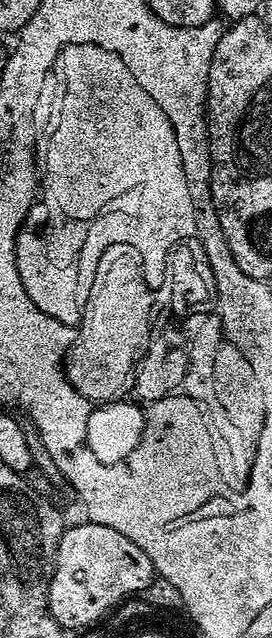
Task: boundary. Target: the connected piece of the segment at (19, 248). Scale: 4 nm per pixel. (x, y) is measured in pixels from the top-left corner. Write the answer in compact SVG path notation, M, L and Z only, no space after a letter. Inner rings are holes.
M34 225L34 235L21 235L16 237L16 270L22 279L22 287L26 287L26 295L34 299L34 307L54 319L58 319L63 325L79 326L83 319L82 299L76 295L76 283L74 283L74 251L68 251L68 243L64 243L64 249L56 249L58 253L50 253L48 243L36 243L38 227Z

